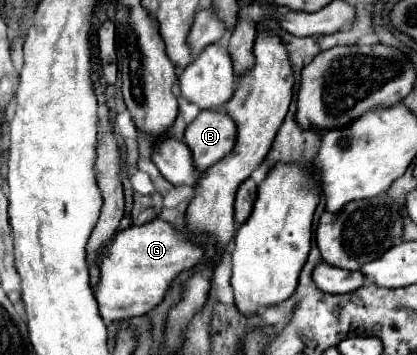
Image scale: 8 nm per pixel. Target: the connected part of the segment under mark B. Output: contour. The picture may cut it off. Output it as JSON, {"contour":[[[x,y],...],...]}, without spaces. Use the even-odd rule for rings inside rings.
{"contour":[[[201,111],[185,129],[185,143],[193,153],[199,171],[209,169],[221,157],[231,153],[237,137],[237,125],[225,111]]]}

